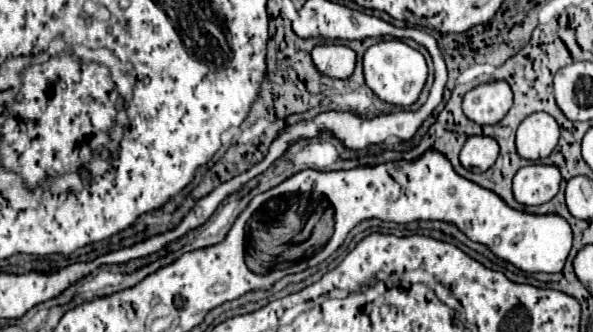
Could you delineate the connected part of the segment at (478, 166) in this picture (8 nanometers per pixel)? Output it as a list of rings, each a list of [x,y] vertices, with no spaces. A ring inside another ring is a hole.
[[[486,135],[468,137],[468,141],[460,151],[462,167],[476,171],[490,169],[496,163],[496,157],[498,157],[498,143]]]

